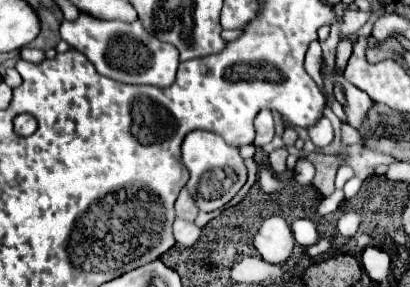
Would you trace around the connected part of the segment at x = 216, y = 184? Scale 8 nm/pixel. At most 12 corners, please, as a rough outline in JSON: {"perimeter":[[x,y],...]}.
{"perimeter":[[210,131],[182,143],[188,193],[224,207],[246,183],[236,147]]}

